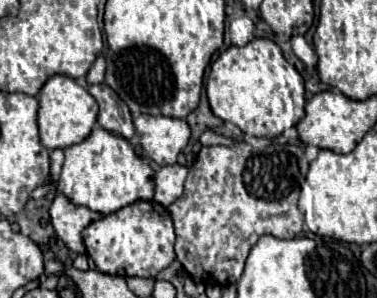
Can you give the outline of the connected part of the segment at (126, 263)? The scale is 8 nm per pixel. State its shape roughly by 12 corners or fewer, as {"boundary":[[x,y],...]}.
{"boundary":[[137,201],[83,229],[95,269],[157,277],[175,259],[169,211]]}

